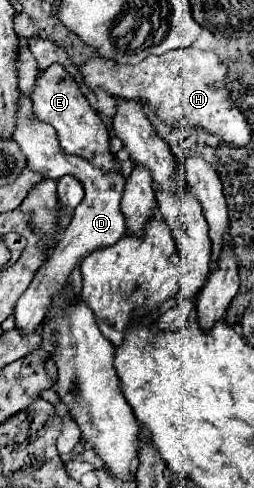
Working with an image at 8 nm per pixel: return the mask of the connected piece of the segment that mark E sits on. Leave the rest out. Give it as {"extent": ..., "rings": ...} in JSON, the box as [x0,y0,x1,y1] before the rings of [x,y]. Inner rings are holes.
{"extent":[29,63,119,171],"rings":[[[53,63],[45,71],[41,71],[35,85],[33,85],[33,93],[29,97],[31,97],[31,103],[33,103],[35,119],[51,125],[57,131],[59,143],[61,143],[65,153],[85,157],[93,165],[97,165],[105,171],[119,171],[119,167],[113,163],[113,155],[109,151],[109,131],[107,131],[107,127],[97,117],[95,109],[91,109],[87,97],[81,93],[79,85],[75,83],[75,79],[69,75],[69,71],[63,65]]]}

